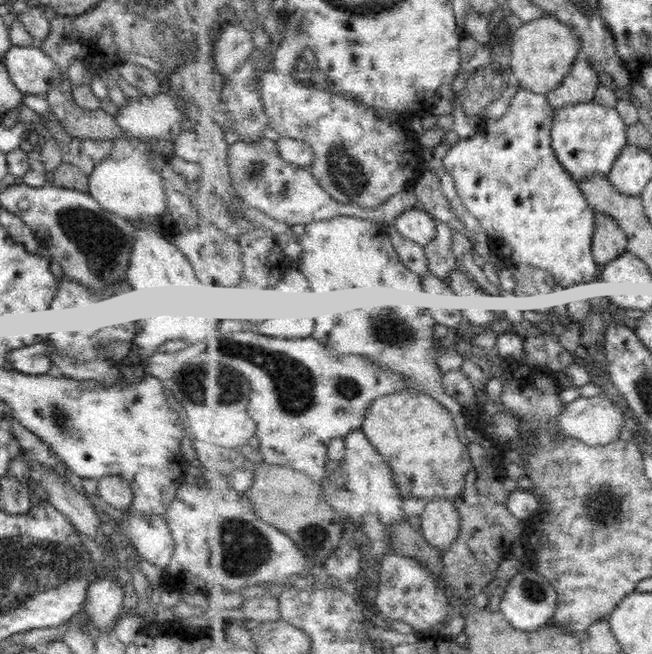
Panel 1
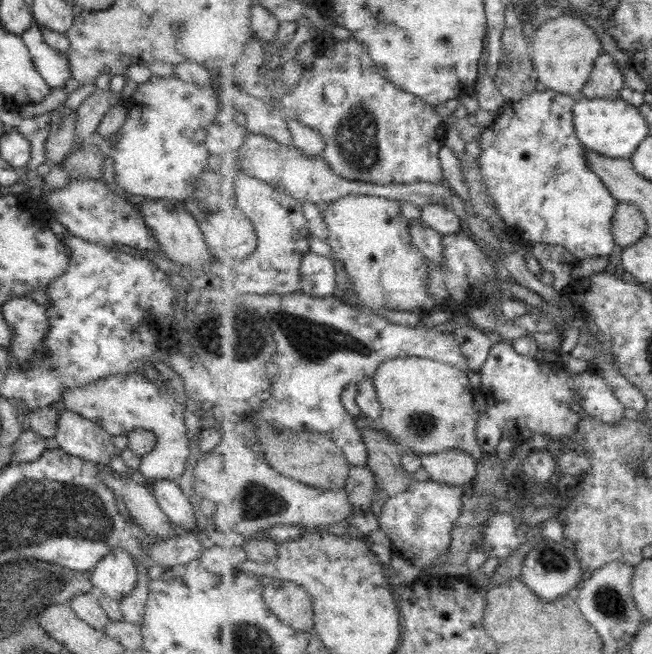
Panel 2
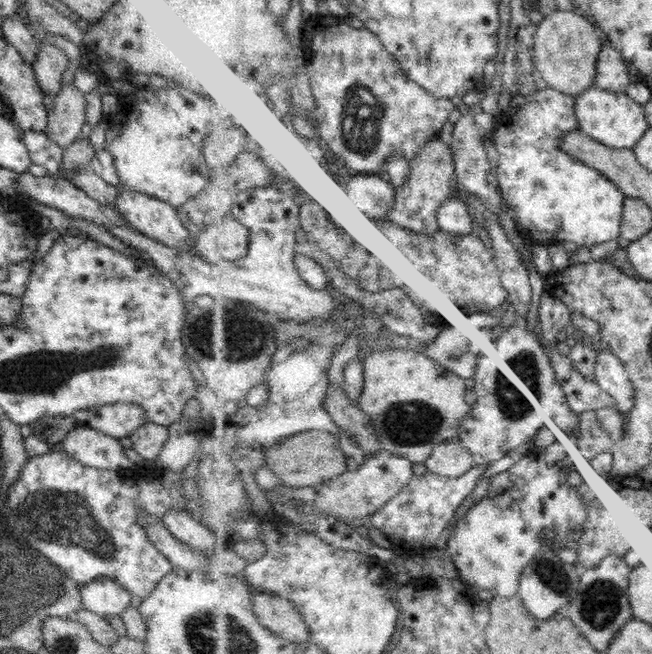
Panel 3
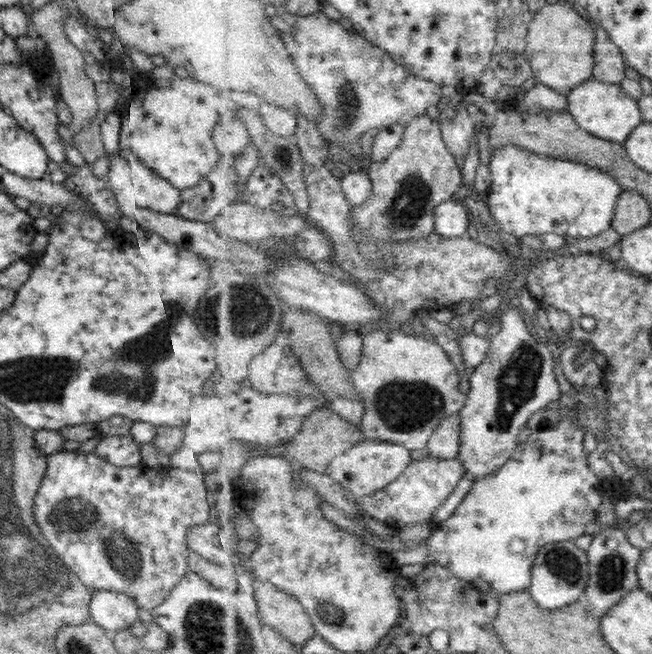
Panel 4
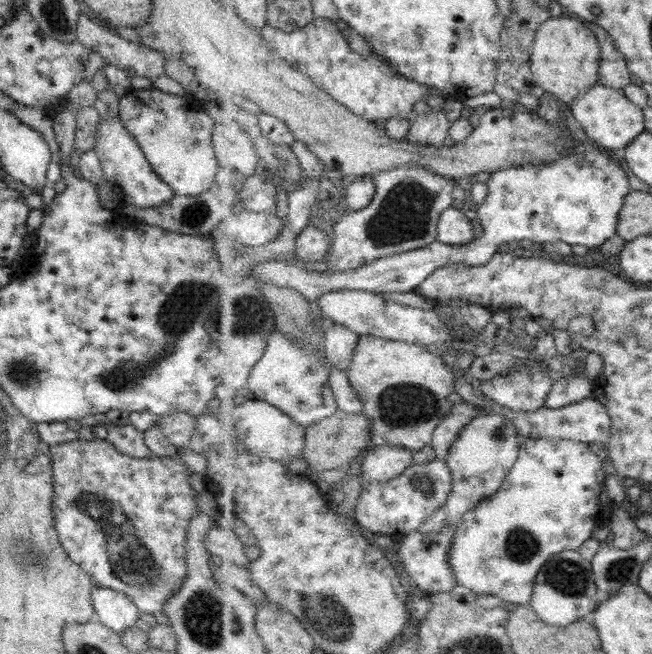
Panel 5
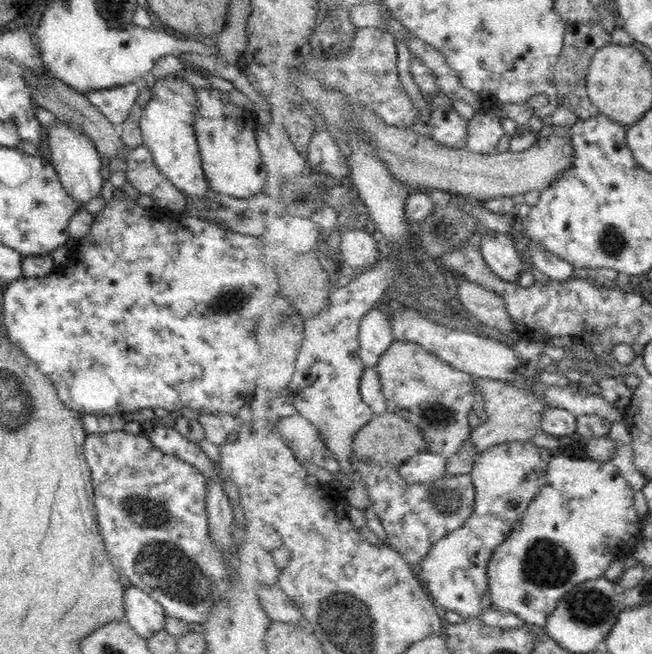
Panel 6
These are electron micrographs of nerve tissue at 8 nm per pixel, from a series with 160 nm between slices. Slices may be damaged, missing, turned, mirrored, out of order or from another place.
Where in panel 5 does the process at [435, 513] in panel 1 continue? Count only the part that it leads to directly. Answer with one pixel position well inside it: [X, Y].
[448, 431]

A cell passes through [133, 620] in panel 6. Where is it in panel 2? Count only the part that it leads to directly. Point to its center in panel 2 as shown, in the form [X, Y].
[115, 576]

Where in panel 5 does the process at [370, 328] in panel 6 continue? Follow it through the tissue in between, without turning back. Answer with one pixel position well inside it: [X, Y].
[341, 343]

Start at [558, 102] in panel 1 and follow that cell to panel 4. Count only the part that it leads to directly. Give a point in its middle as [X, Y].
[609, 64]

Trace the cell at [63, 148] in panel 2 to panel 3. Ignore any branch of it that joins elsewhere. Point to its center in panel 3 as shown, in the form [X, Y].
[68, 117]

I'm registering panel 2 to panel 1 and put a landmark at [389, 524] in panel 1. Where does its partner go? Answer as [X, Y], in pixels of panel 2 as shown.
[401, 477]

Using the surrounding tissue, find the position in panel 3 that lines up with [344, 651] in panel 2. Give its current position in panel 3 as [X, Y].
[341, 653]

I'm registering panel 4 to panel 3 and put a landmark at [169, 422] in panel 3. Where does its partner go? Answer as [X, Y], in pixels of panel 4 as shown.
[179, 424]

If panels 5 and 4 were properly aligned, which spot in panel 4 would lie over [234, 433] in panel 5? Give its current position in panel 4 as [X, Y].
[232, 424]

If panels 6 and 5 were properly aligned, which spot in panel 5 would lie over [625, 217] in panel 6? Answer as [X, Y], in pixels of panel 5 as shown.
[579, 190]

